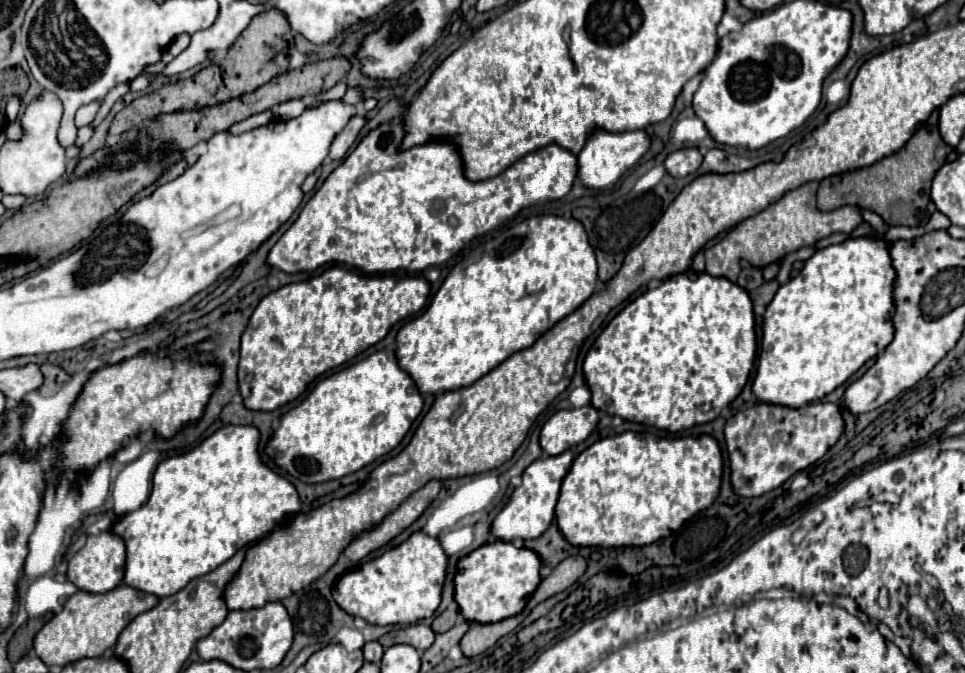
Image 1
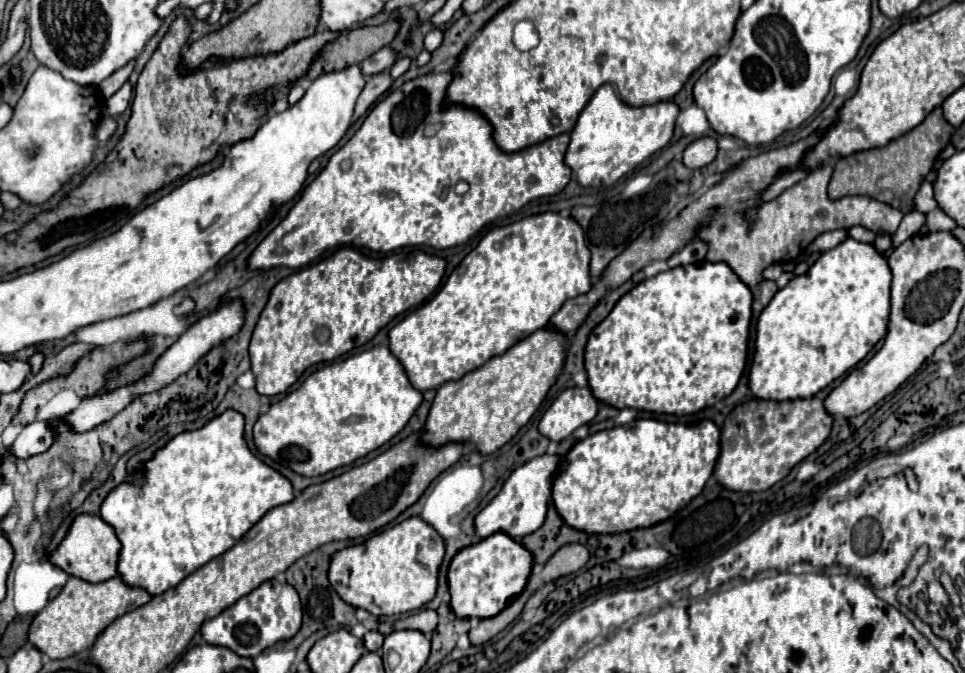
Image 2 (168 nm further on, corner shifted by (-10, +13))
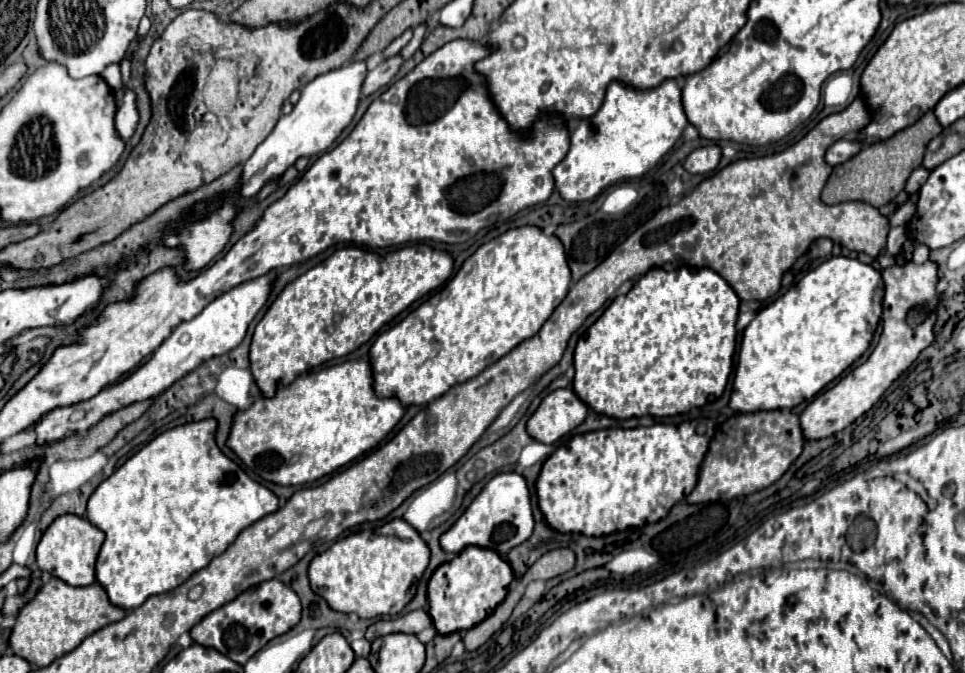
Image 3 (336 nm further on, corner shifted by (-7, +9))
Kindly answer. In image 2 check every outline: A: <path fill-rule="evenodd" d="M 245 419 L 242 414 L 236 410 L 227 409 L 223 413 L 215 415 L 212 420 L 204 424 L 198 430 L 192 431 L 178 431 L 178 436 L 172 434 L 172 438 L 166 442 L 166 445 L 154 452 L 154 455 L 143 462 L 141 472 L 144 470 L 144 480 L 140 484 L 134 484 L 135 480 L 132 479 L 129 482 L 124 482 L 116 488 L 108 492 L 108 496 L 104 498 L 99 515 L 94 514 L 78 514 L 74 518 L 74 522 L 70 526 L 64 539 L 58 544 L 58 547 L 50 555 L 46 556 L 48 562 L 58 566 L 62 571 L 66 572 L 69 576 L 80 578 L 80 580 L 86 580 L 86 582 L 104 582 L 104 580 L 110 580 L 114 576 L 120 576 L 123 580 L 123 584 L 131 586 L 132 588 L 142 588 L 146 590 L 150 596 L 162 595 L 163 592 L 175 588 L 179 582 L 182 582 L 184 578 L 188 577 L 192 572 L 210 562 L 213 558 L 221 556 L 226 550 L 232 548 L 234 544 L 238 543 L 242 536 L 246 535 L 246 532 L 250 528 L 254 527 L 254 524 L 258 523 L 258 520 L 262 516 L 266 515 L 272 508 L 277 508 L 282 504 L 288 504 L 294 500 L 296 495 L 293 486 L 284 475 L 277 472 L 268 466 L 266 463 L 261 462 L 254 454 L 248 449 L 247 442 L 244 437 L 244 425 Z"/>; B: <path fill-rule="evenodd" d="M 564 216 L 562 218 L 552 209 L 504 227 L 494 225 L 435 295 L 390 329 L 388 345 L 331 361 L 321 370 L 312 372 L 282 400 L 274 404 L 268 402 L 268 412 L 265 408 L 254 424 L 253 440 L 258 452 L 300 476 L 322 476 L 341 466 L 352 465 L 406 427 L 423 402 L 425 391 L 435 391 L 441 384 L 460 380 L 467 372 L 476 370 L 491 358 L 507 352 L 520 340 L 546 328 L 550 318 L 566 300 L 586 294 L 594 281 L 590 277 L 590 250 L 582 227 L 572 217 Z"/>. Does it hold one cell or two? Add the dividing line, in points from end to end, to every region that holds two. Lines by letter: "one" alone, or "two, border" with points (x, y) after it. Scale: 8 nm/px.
A: two, border (99, 514), (113, 529), (119, 544), (116, 565), (118, 574)
B: two, border (387, 345), (389, 351), (401, 365), (409, 383), (422, 393)

